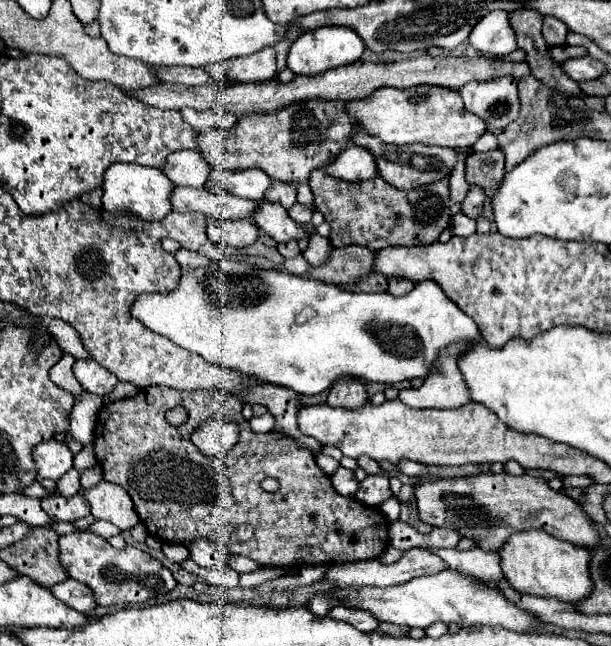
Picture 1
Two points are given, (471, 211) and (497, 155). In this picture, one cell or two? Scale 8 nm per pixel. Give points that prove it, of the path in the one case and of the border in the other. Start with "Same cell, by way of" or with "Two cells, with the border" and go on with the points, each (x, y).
Two cells, with the border (469, 186), (481, 186), (481, 188), (484, 188), (485, 194), (488, 197)

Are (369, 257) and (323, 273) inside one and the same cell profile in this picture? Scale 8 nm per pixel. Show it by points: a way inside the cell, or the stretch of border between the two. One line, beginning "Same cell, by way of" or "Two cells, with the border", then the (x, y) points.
Same cell, by way of (327, 268)

